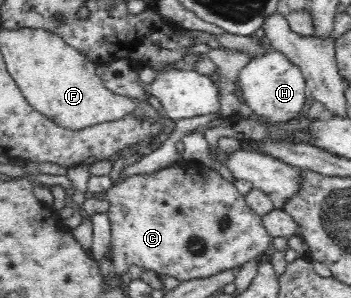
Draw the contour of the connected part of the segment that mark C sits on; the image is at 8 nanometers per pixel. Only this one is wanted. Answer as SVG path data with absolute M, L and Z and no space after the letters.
M164 168L150 174L126 177L102 199L109 202L107 216L111 224L110 265L114 274L126 274L130 266L152 270L159 276L173 276L181 282L214 276L222 270L241 267L248 260L263 258L272 249L273 237L245 201L234 183L228 182L215 169Z

